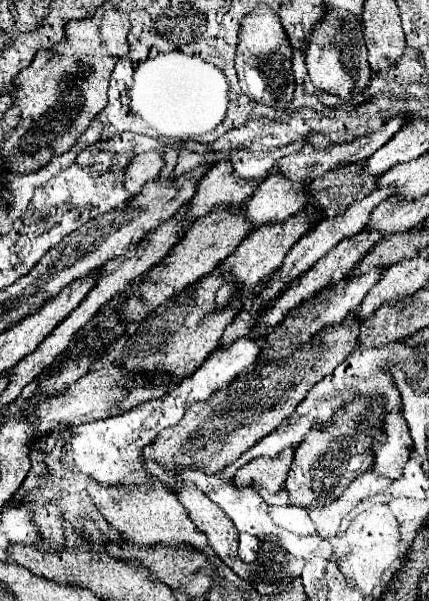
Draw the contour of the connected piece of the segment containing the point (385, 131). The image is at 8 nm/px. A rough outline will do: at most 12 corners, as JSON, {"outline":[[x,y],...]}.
{"outline":[[389,117],[369,137],[279,159],[289,179],[313,181],[345,163],[361,163],[405,125]]}

